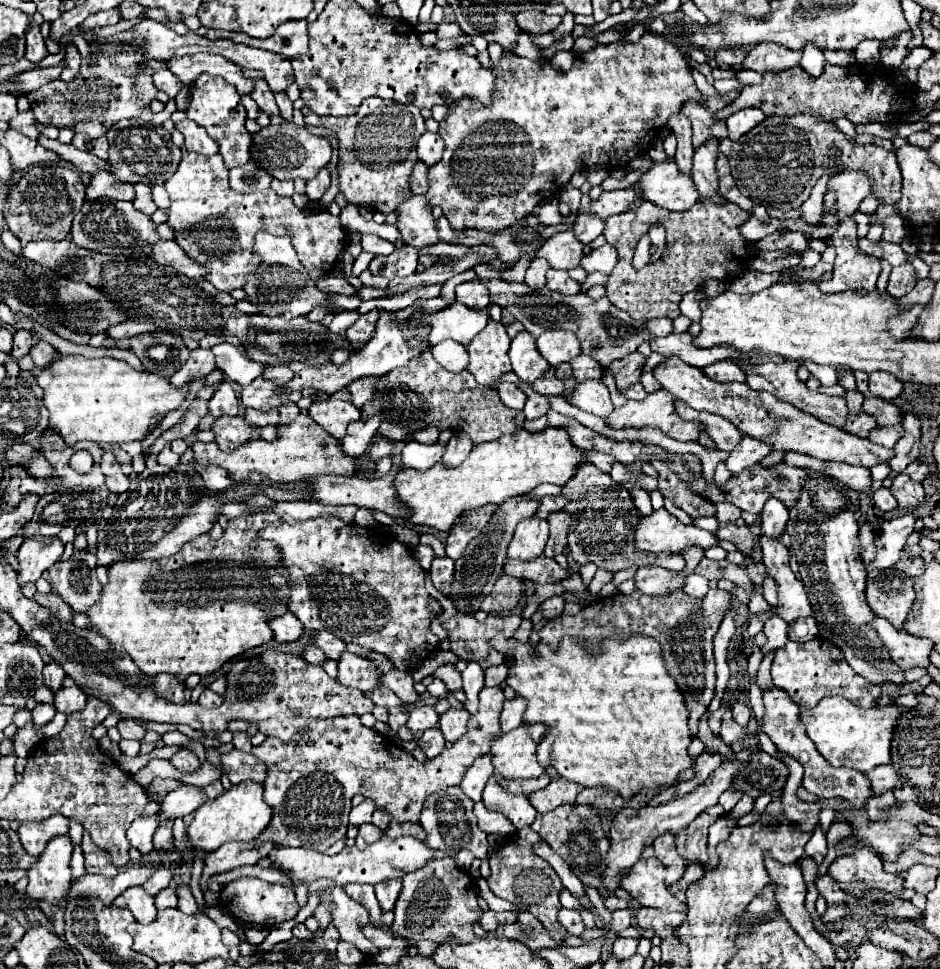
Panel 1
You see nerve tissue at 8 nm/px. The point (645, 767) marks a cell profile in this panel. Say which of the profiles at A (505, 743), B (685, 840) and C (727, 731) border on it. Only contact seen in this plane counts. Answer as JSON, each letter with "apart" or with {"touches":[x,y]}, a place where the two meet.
{"A":{"touches":[538,742]},"B":"apart","C":"apart"}

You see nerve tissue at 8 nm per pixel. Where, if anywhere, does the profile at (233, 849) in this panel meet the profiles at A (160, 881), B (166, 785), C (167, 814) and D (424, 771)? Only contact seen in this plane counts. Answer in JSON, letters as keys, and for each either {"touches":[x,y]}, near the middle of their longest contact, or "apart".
{"A":"apart","B":"apart","C":"apart","D":{"touches":[266,841]}}

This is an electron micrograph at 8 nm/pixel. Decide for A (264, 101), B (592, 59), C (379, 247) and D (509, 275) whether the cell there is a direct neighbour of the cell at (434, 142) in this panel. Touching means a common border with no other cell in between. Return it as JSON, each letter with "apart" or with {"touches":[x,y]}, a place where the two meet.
{"A":"apart","B":{"touches":[443,151]},"C":"apart","D":"apart"}

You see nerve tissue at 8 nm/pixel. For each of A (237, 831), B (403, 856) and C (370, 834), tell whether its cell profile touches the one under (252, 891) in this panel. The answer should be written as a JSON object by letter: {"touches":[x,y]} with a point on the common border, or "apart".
{"A":"apart","B":{"touches":[295,898]},"C":"apart"}

